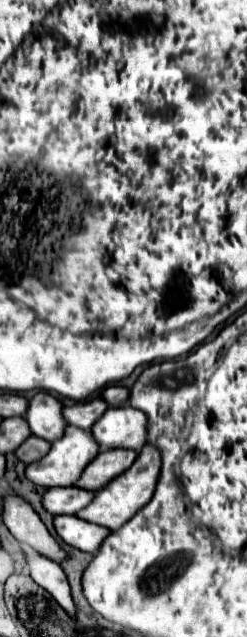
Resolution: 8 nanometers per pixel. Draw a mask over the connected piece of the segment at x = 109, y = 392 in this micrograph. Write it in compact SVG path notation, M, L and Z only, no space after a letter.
M111 385L111 387L103 389L103 393L101 393L101 399L111 407L121 407L123 403L127 403L127 397L129 397L129 389L121 387L121 385Z

